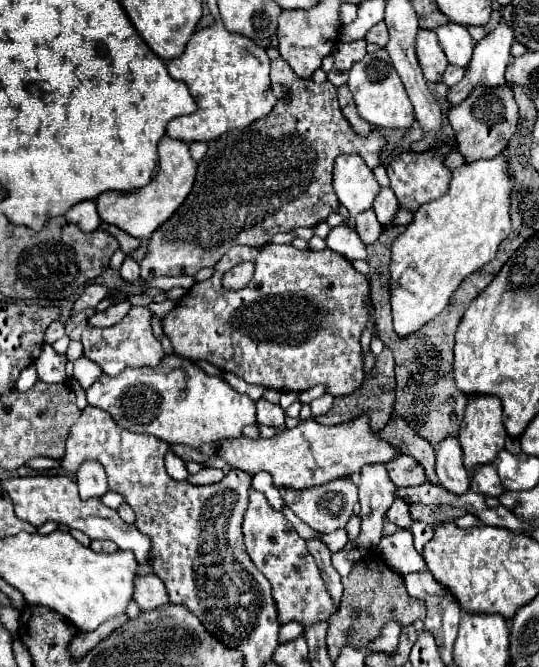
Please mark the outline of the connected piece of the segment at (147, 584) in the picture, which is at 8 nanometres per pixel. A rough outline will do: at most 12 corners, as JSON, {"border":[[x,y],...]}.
{"border":[[136,573],[134,601],[142,611],[168,603],[166,587],[154,573]]}

